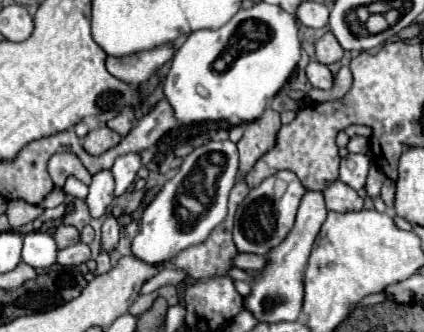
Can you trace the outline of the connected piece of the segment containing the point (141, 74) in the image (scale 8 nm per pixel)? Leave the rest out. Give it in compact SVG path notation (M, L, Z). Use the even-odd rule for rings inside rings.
M162 45L152 51L140 51L128 57L106 57L106 69L124 83L140 85L146 83L158 71L158 67L172 59L172 55L174 49L170 45Z

